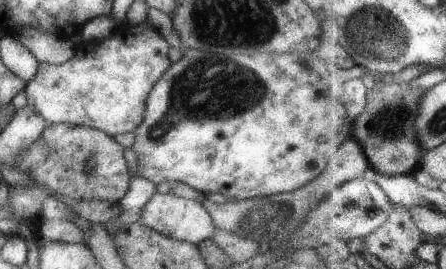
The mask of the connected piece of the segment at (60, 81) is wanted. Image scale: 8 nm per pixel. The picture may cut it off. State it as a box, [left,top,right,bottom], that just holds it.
[24,32,171,137]

